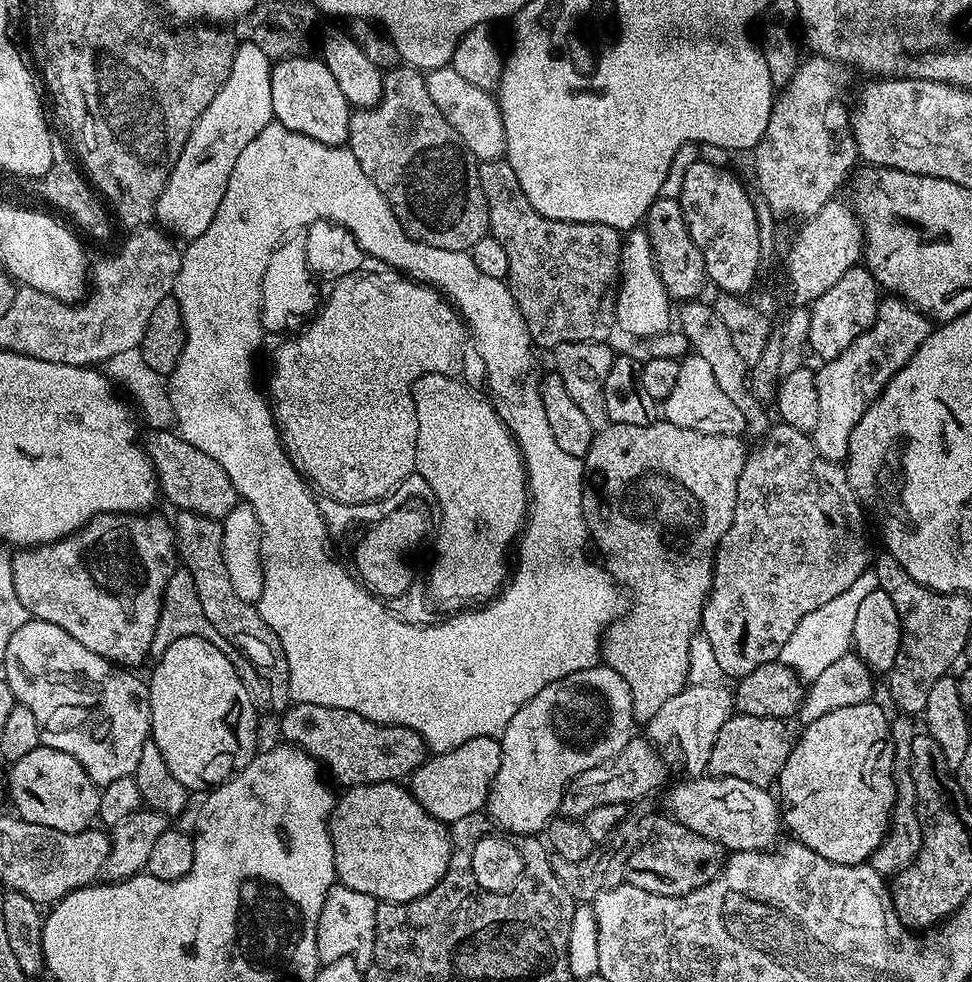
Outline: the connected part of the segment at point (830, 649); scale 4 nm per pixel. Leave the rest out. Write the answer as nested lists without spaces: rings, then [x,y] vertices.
[[[869,570],[862,574],[862,578],[856,579],[844,593],[838,594],[838,598],[826,602],[826,606],[818,606],[818,610],[810,610],[810,614],[806,614],[806,618],[802,618],[798,626],[794,626],[794,634],[790,634],[786,646],[782,646],[779,663],[793,668],[801,681],[810,682],[818,678],[818,674],[822,674],[826,666],[849,655],[858,605],[865,600],[866,594],[870,594],[870,590],[877,587],[875,571]]]

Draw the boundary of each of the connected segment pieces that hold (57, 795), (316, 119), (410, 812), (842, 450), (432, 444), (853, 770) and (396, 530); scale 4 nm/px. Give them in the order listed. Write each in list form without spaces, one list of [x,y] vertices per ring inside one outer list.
[[[43,746],[30,750],[26,758],[18,758],[11,765],[12,773],[8,776],[8,792],[12,795],[12,804],[15,815],[26,822],[34,822],[38,826],[50,826],[50,830],[62,830],[63,832],[82,832],[85,828],[93,827],[97,819],[96,811],[100,801],[100,788],[70,758],[70,754],[62,754],[62,750],[45,748]]]
[[[312,54],[289,56],[287,60],[277,60],[273,63],[270,74],[270,98],[272,99],[272,115],[275,123],[286,126],[286,130],[294,130],[314,138],[314,142],[323,144],[347,145],[350,134],[350,118],[353,107],[349,104],[346,94],[338,86],[338,82],[326,70],[323,59],[312,57]]]
[[[400,782],[353,784],[341,791],[328,819],[328,833],[332,839],[337,881],[350,886],[350,890],[362,890],[362,894],[370,894],[377,902],[386,904],[410,902],[434,890],[450,866],[454,847],[444,821],[435,820],[422,810],[411,791]]]
[[[899,298],[881,299],[876,311],[876,321],[862,335],[854,338],[838,358],[826,360],[815,369],[818,390],[819,419],[810,433],[814,446],[822,458],[833,462],[848,459],[850,434],[854,426],[866,414],[869,406],[882,394],[884,387],[914,358],[918,346],[926,342],[933,325],[929,317],[918,311],[907,300]]]
[[[429,375],[419,381],[416,394],[419,435],[416,471],[430,482],[432,500],[440,507],[436,557],[426,579],[428,599],[440,610],[464,610],[471,605],[468,604],[471,600],[484,602],[495,597],[505,583],[504,555],[508,552],[508,543],[521,535],[530,507],[526,469],[512,431],[504,425],[502,418],[498,418],[496,408],[482,402],[479,394],[458,383],[440,379],[438,375]]]
[[[876,702],[859,704],[858,706],[842,706],[842,710],[830,710],[830,714],[822,714],[822,718],[803,725],[802,731],[804,733],[801,736],[797,735],[795,737],[792,752],[786,758],[786,766],[782,766],[778,781],[778,789],[780,788],[780,792],[778,791],[778,803],[782,809],[782,820],[786,825],[787,831],[789,828],[796,835],[793,837],[799,843],[804,844],[810,850],[814,850],[814,854],[822,854],[822,858],[830,858],[830,862],[863,864],[871,861],[874,850],[878,850],[878,846],[884,841],[884,835],[888,833],[888,821],[892,819],[892,807],[896,797],[896,778],[892,770],[896,752],[892,748],[890,716],[887,716],[876,705]]]
[[[415,505],[391,509],[364,536],[358,538],[355,573],[361,583],[379,599],[389,600],[406,592],[415,581],[412,558],[426,532],[426,520]]]

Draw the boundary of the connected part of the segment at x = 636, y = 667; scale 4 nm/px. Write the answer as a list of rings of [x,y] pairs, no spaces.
[[[663,418],[657,419],[655,424],[647,426],[626,426],[609,422],[601,432],[593,435],[590,450],[582,458],[586,477],[582,510],[591,543],[600,551],[599,559],[606,565],[612,579],[623,589],[627,599],[628,596],[632,599],[632,605],[629,608],[627,605],[626,611],[620,619],[612,621],[604,629],[600,656],[603,663],[618,674],[622,674],[626,686],[630,686],[633,721],[647,722],[650,718],[654,718],[654,714],[658,714],[658,709],[669,698],[674,698],[674,694],[681,692],[688,684],[690,642],[700,632],[700,615],[712,589],[712,559],[716,557],[716,548],[720,544],[722,534],[726,534],[726,530],[730,528],[730,522],[734,520],[734,506],[738,498],[738,478],[742,478],[746,455],[746,447],[744,448],[742,441],[740,436],[731,436],[730,434],[702,434],[698,430],[686,430],[682,426],[674,426]]]

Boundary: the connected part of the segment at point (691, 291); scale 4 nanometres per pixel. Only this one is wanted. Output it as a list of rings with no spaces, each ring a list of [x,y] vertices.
[[[665,196],[657,198],[644,217],[642,227],[650,238],[656,269],[669,297],[676,302],[695,301],[703,297],[704,287],[709,287],[710,284],[706,274],[706,262],[702,258],[702,250],[694,246],[694,238],[690,238],[690,230],[686,226],[679,199]]]

